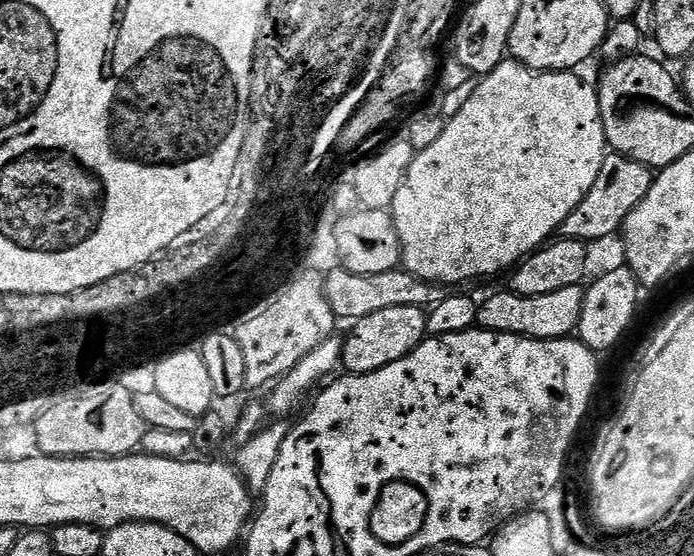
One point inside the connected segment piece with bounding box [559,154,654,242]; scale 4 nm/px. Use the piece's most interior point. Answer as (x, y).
(622, 183)

